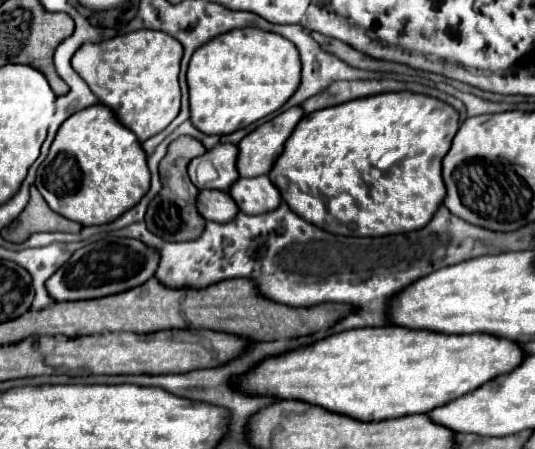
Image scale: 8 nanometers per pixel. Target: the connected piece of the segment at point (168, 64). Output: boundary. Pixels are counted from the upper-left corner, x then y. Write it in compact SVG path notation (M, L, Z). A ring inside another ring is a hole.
M142 29L142 31L132 31L126 35L112 37L102 43L84 43L74 53L72 67L88 83L90 91L106 107L110 107L118 115L118 119L140 137L140 141L146 141L156 133L164 131L180 113L180 85L178 85L180 59L182 59L182 45L178 45L174 37L162 31Z

